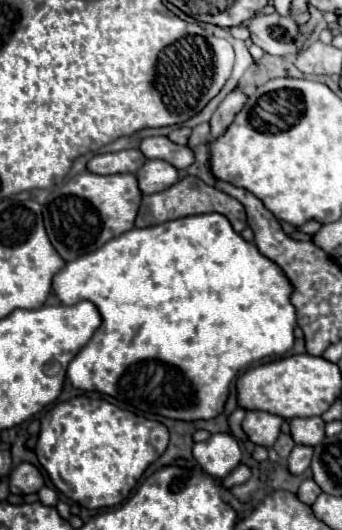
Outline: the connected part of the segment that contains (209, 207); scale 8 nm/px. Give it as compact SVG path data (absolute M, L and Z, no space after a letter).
M185 177L161 193L143 195L141 209L139 209L139 215L135 219L135 227L151 227L151 225L159 225L159 223L165 223L171 219L181 219L181 217L199 215L199 213L221 213L221 215L225 215L237 233L241 233L247 227L245 207L237 199L215 189L213 185L203 183L197 177Z

